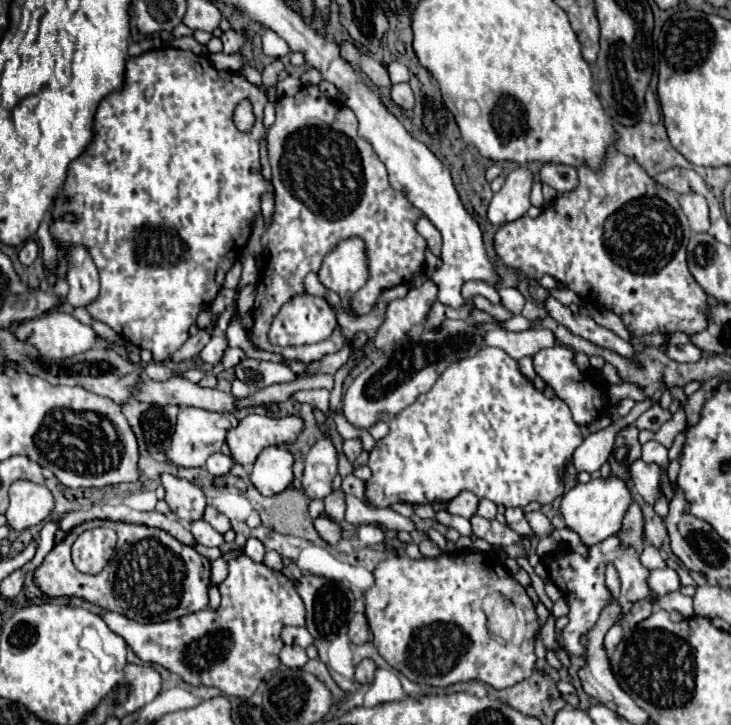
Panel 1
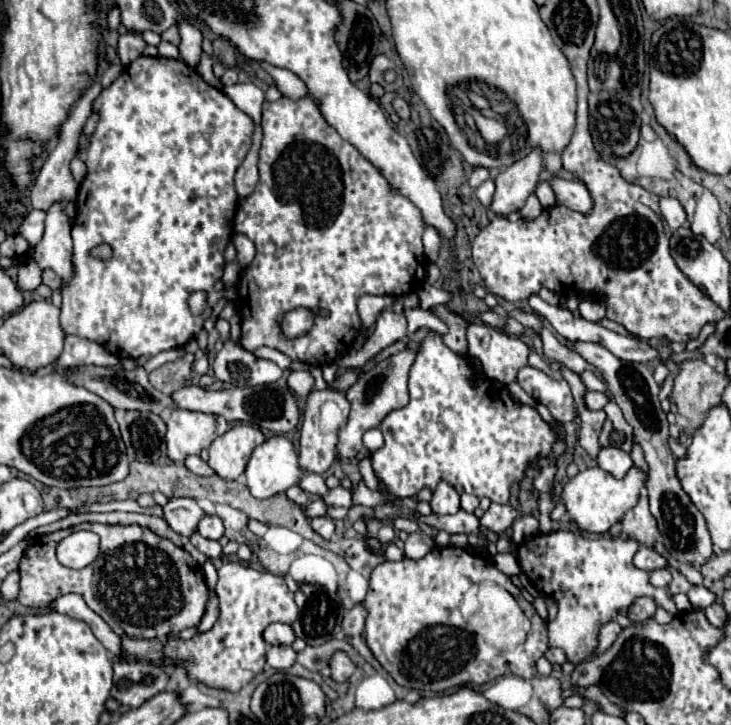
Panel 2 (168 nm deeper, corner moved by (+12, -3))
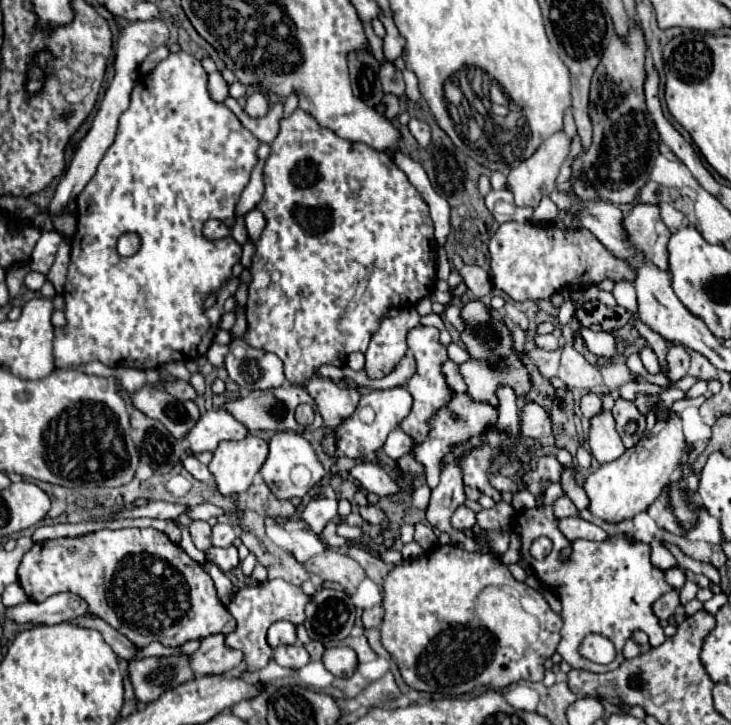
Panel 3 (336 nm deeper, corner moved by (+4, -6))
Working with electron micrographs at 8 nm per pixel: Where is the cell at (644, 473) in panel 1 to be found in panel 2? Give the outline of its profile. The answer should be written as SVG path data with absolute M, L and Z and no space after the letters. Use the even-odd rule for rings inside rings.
M606 446L606 448L600 448L598 452L598 458L596 458L598 466L606 472L610 472L612 476L620 478L628 472L628 468L632 466L632 460L630 460L630 454L626 454L624 450L620 448L614 448L614 446Z

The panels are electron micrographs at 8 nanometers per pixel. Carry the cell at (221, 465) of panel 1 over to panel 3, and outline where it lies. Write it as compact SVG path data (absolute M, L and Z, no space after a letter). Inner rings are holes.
M190 455L190 457L186 457L184 459L184 467L198 479L198 481L210 481L212 479L212 473L208 471L208 467L206 465L202 465L194 455Z

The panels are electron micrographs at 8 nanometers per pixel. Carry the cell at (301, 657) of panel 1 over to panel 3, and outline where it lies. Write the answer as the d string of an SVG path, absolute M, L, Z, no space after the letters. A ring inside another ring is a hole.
M284 645L274 651L274 661L288 669L300 669L308 663L308 651L302 645Z

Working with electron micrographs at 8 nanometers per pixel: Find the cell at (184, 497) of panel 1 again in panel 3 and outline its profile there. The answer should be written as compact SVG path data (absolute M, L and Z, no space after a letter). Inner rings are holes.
M192 521L188 525L188 529L190 529L190 535L192 535L194 545L200 551L206 551L210 547L210 525L206 521Z

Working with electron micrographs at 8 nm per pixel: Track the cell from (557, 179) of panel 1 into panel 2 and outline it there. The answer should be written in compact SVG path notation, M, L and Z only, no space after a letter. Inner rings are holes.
M554 176L554 178L550 180L550 184L552 184L554 194L556 194L556 198L560 200L560 204L564 204L564 206L570 208L570 210L582 212L582 214L592 212L594 202L592 202L592 196L590 196L588 188L586 188L582 182L568 182L568 180L564 180L564 178Z

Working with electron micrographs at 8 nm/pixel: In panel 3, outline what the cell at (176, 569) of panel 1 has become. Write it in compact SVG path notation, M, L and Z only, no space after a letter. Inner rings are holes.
M102 529L102 531L96 531L96 533L88 533L88 535L82 535L82 537L62 537L62 539L50 539L50 541L42 541L42 543L36 543L22 559L20 563L20 569L18 569L18 581L22 585L22 589L26 591L26 595L30 597L30 601L46 601L50 595L54 593L62 593L62 591L68 591L68 593L74 593L74 595L80 595L86 603L88 603L88 609L98 615L100 619L104 619L108 625L112 625L116 631L124 633L136 647L146 647L148 643L152 641L160 641L162 645L182 645L190 639L204 639L208 635L214 635L214 633L230 633L234 629L234 617L228 613L228 609L220 603L220 599L216 597L216 589L214 589L214 583L212 583L212 577L202 569L200 563L196 563L194 559L190 559L178 545L174 545L164 533L156 531L156 529L118 529L118 531L110 531L110 529Z

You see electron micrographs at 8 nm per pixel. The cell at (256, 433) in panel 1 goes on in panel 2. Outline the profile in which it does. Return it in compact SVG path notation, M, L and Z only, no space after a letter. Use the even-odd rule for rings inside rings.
M236 424L210 444L208 466L220 478L236 480L246 470L252 450L264 440L264 434L256 426Z

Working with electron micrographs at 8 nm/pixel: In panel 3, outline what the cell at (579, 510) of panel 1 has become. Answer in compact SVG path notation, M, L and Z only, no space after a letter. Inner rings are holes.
M672 413L668 421L656 423L652 433L642 437L632 449L626 449L620 459L600 465L586 477L584 489L590 499L588 511L608 523L620 523L624 519L632 519L640 511L646 511L660 495L660 491L670 483L672 473L680 467L684 449L686 441L682 435L680 419Z

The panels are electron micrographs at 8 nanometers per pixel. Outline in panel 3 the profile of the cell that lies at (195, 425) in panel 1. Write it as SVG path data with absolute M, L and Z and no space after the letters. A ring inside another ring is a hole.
M212 409L200 415L192 431L184 437L190 443L190 451L200 455L204 451L214 451L220 441L238 441L248 435L248 429L236 421L230 413L222 409Z

